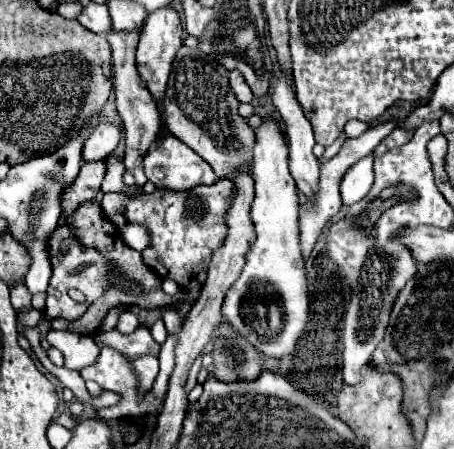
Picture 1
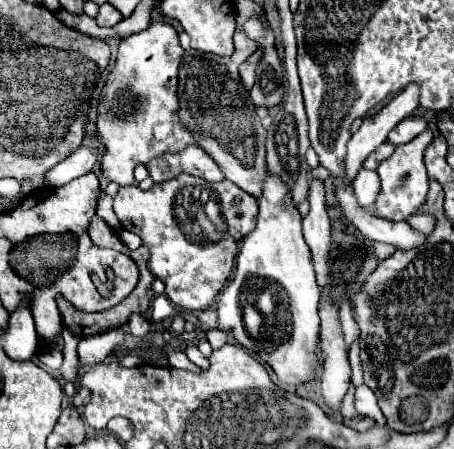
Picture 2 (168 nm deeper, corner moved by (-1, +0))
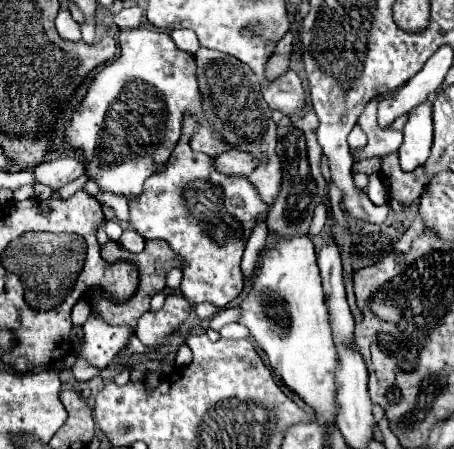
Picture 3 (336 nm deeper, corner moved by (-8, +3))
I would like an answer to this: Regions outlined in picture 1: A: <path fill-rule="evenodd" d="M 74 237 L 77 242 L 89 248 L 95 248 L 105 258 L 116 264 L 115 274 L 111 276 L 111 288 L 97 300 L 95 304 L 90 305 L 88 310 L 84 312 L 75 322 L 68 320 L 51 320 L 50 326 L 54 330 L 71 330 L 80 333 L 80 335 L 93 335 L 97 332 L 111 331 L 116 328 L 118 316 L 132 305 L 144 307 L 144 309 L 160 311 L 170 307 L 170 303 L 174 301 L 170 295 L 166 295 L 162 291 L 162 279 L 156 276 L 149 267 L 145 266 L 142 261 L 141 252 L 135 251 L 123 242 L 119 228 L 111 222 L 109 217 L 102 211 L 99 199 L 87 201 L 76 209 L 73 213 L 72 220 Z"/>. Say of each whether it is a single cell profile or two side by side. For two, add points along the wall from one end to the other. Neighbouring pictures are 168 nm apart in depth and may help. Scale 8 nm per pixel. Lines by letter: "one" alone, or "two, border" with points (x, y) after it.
A: two, border (127, 308), (124, 305), (112, 307), (105, 314), (98, 328), (99, 331)

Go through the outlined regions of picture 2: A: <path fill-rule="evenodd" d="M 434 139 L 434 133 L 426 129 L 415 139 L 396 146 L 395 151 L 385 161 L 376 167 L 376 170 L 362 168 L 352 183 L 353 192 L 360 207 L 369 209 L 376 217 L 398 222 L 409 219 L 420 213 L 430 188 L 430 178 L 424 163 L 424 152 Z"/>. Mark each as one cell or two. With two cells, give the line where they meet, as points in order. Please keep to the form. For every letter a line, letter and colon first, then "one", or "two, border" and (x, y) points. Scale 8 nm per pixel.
A: two, border (376, 170), (379, 189), (369, 208)

